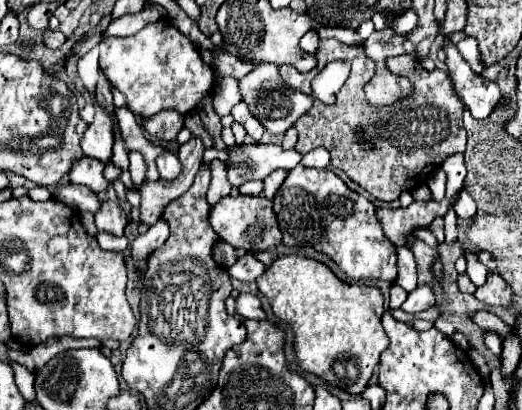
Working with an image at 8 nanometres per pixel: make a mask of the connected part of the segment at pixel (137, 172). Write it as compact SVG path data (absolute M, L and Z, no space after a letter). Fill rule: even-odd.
M130 152L130 174L138 188L146 182L146 162L140 152Z

